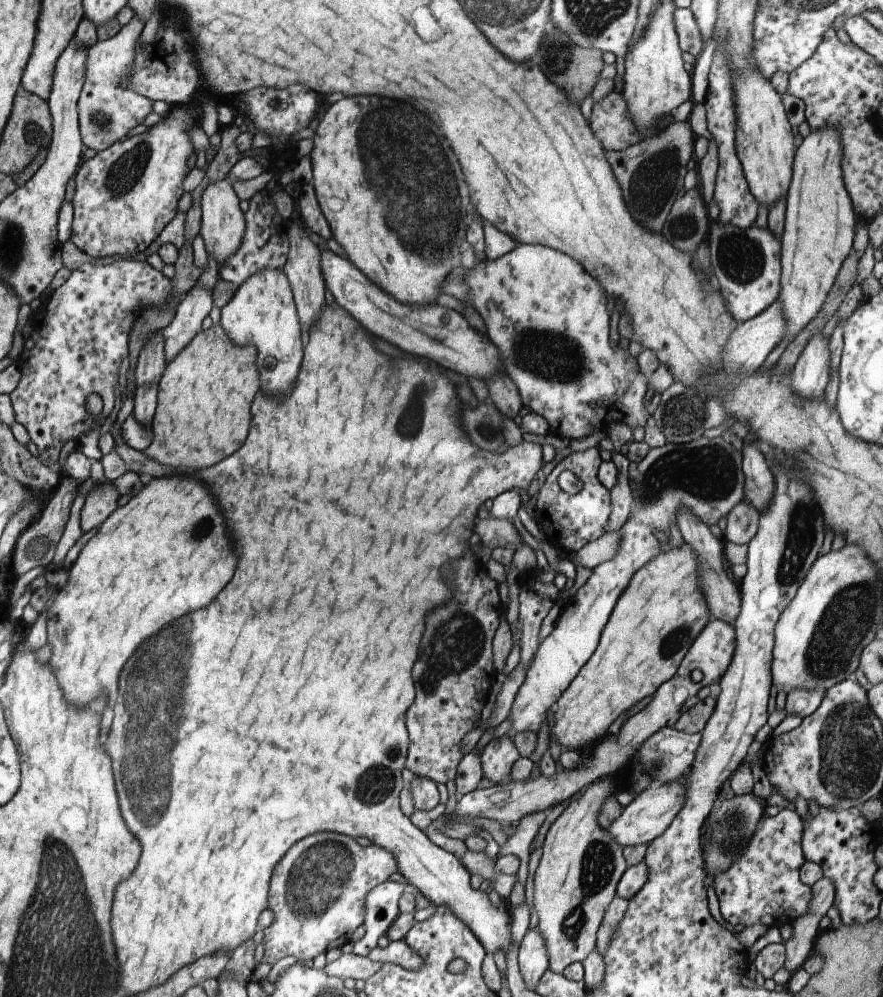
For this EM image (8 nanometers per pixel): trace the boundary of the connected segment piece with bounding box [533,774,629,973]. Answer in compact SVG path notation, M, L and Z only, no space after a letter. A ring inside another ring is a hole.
M614 774L598 779L585 792L566 805L549 828L542 847L543 854L539 858L538 866L534 869L533 903L538 915L537 929L545 940L549 958L548 969L555 973L562 973L570 963L576 961L581 963L596 949L596 932L606 914L606 908L617 893L617 886L622 875L629 867L623 853L624 847L619 845L609 831L602 828L599 823L599 816L605 802L619 792L616 788L617 777L618 775Z

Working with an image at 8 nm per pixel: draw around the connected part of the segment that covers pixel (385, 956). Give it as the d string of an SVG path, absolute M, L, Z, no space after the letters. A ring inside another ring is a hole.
M404 940L390 941L386 948L376 945L367 956L375 963L392 963L406 970L417 971L422 966L422 957L413 951Z

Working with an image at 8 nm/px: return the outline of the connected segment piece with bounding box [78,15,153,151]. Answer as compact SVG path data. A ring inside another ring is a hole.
M134 15L115 37L99 40L87 50L87 76L78 102L81 138L85 139L87 148L97 151L108 149L122 140L136 124L142 124L142 120L152 112L153 100L122 86L136 58L136 46L144 25L145 22Z

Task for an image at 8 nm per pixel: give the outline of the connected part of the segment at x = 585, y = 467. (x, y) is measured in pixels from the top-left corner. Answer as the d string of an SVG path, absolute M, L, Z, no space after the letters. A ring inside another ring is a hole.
M598 447L573 452L557 464L540 488L535 505L536 515L542 525L546 540L557 552L577 553L605 533L611 513L611 502L609 490L602 486L597 477L601 464ZM564 471L572 471L581 480L583 485L578 494L565 493L559 487L558 475Z

